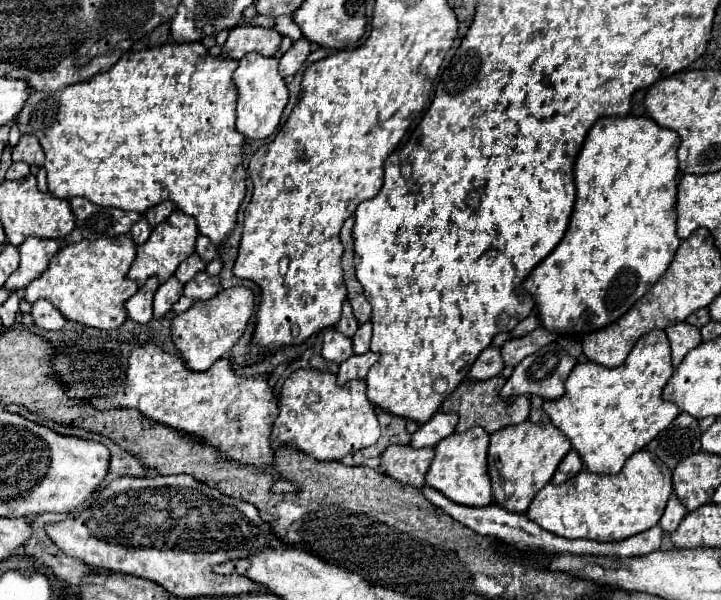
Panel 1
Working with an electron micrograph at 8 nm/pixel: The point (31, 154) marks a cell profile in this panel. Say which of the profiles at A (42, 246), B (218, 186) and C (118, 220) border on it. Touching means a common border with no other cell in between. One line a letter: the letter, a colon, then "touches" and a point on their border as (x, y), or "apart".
A: apart
B: touches (39, 143)
C: apart

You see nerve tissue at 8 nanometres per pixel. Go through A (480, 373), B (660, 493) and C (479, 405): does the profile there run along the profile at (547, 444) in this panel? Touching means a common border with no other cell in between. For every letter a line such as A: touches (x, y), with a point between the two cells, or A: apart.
A: apart
B: touches (535, 495)
C: touches (509, 425)

